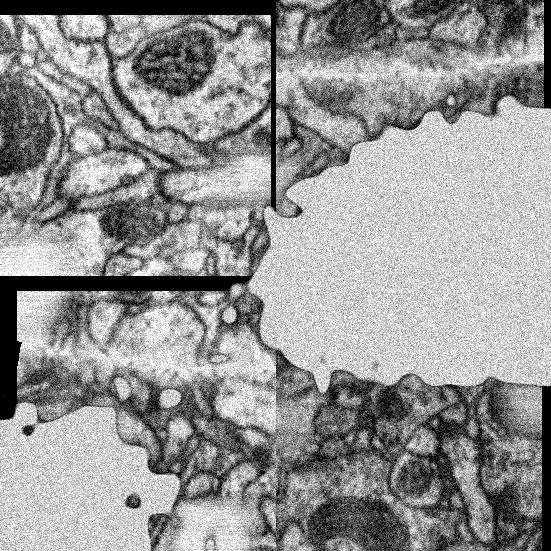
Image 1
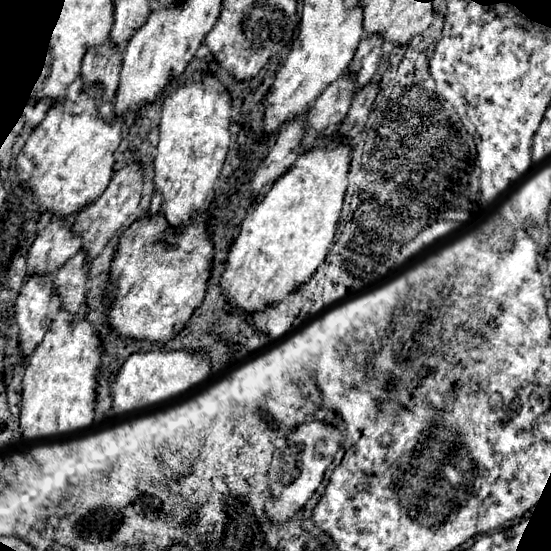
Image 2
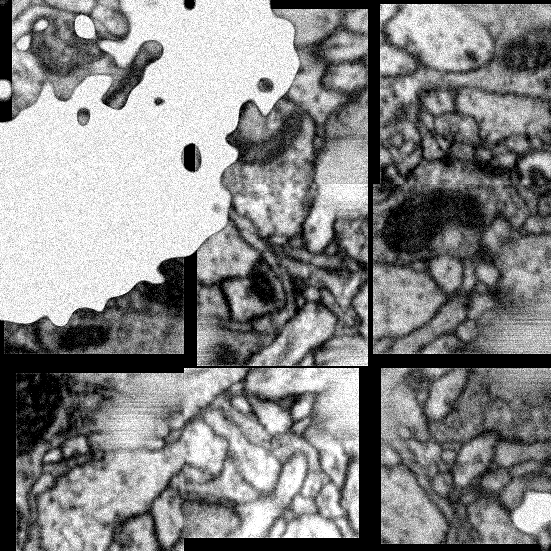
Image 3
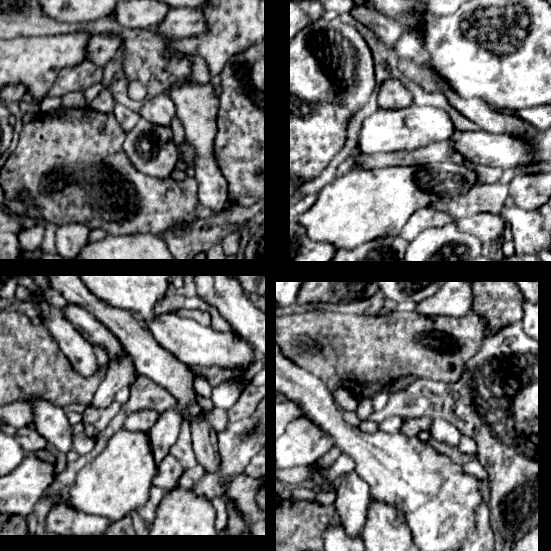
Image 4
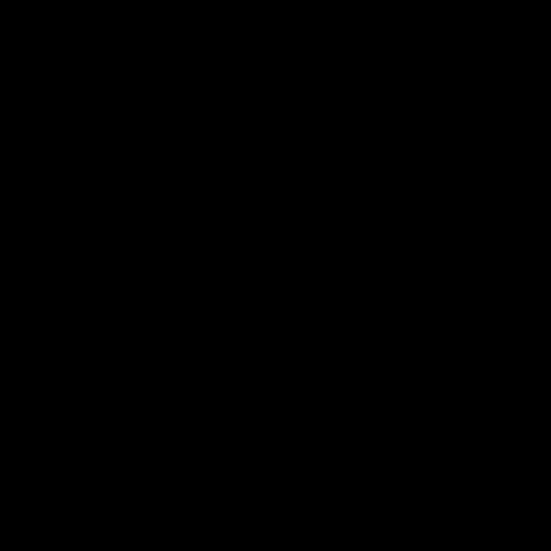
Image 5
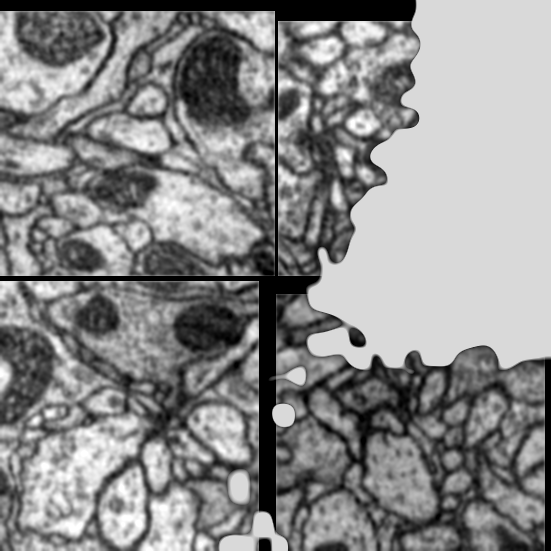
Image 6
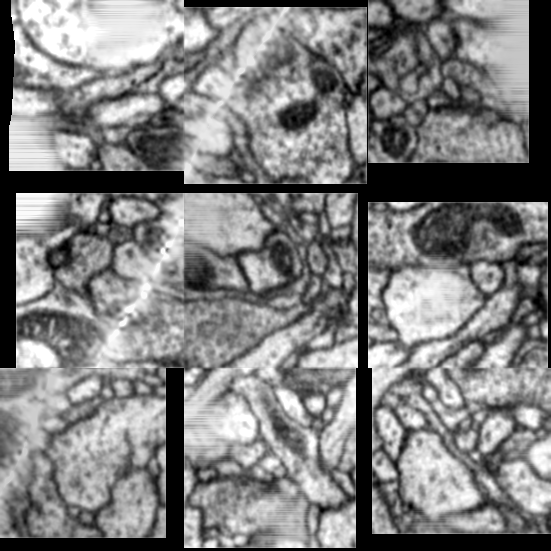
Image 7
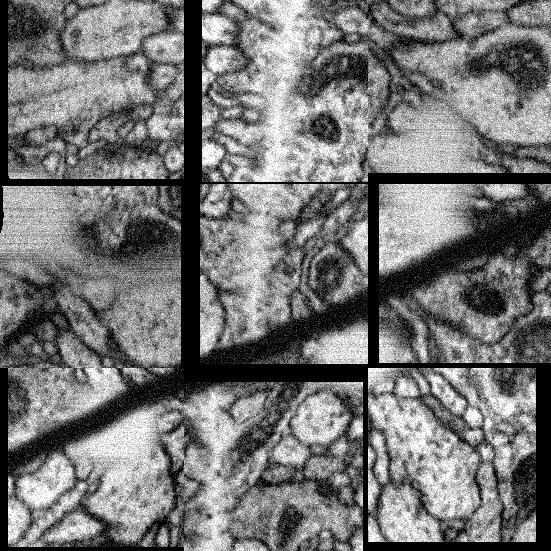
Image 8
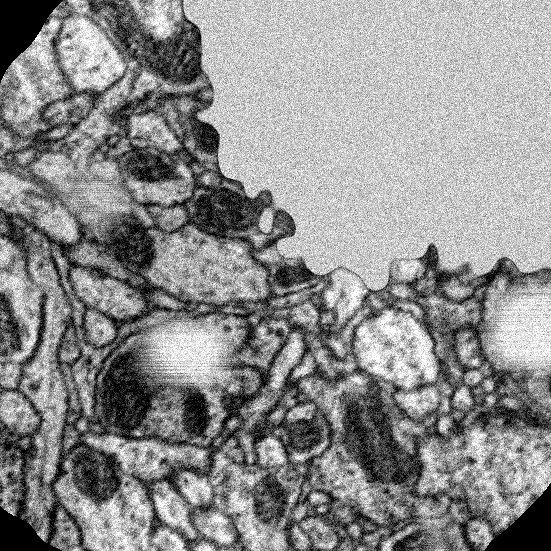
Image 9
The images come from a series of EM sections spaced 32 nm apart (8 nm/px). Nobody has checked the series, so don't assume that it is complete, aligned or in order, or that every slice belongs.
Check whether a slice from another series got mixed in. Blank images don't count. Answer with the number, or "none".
2

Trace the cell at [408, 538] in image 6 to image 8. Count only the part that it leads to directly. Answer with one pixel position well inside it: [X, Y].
[79, 527]

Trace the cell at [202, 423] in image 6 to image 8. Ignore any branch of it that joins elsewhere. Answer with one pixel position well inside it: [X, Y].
[325, 417]

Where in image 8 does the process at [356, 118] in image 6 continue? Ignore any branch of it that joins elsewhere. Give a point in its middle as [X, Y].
[208, 154]

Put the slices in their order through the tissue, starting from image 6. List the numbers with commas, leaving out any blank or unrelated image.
6, 9, 1, 3, 4, 7, 8

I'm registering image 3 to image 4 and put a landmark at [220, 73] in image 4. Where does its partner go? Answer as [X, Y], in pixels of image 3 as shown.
[314, 124]

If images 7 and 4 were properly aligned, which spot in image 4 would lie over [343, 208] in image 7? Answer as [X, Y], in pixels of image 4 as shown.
[208, 190]

